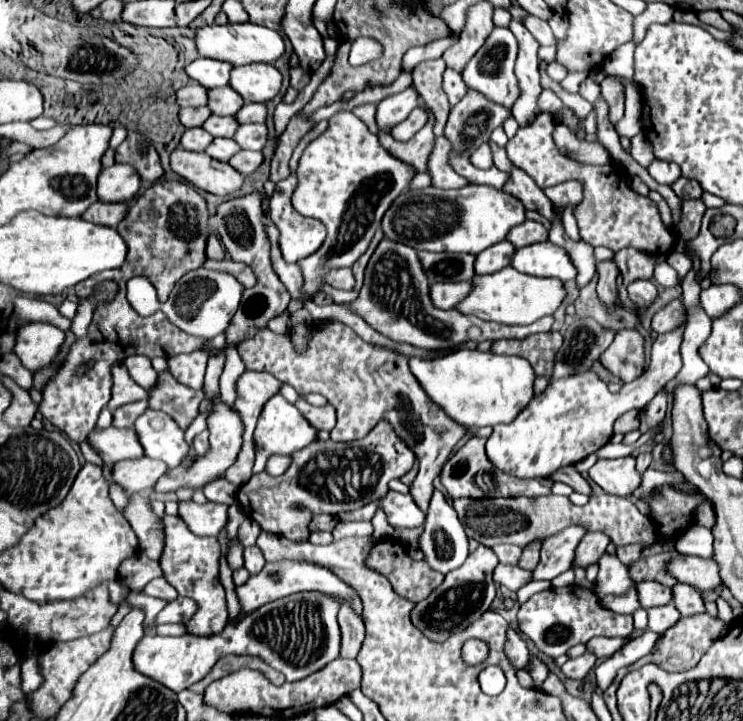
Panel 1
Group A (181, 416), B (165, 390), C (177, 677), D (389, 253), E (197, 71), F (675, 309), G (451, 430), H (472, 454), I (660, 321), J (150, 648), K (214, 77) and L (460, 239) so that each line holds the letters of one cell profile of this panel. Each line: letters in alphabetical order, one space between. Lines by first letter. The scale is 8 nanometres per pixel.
A B
C J
D
E K
F I
G
H
L

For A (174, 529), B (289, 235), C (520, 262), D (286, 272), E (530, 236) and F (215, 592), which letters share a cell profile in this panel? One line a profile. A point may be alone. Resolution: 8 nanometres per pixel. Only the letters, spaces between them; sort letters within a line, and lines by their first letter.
A F
B
C
D
E

